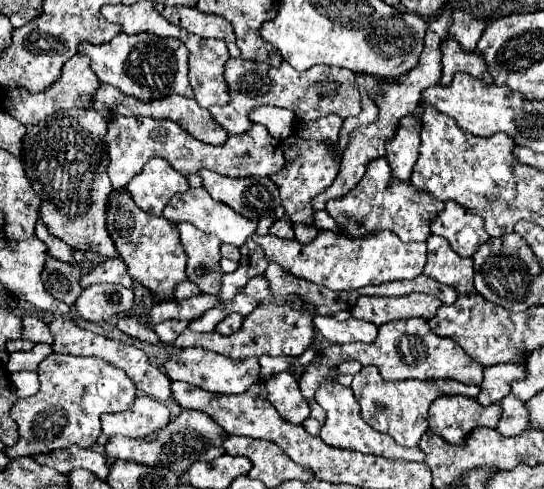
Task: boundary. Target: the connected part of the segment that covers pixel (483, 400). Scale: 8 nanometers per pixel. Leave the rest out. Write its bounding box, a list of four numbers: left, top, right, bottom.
[476,363,526,405]

